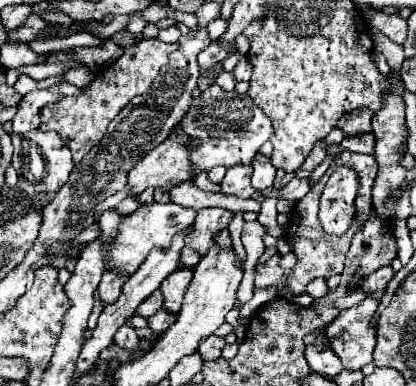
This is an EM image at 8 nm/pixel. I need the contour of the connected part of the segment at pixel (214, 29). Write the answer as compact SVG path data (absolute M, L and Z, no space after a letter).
M222 18L210 22L210 24L207 26L210 39L217 40L226 31L226 28L227 22Z

